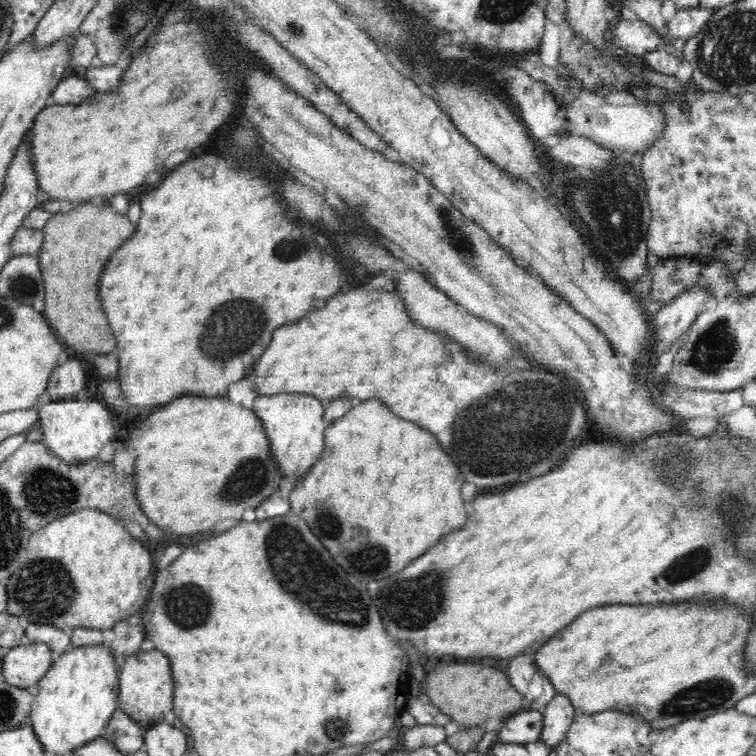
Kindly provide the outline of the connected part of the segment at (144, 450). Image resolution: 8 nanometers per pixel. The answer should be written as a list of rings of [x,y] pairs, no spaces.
[[[228,396],[224,397],[182,397],[179,399],[172,399],[170,402],[157,406],[152,410],[158,410],[154,412],[140,428],[136,428],[132,432],[132,446],[136,448],[136,462],[134,462],[134,468],[136,468],[136,474],[138,474],[138,500],[140,500],[140,505],[144,509],[144,513],[164,529],[164,531],[170,533],[174,532],[177,535],[186,535],[192,537],[193,535],[204,532],[204,530],[210,530],[214,528],[218,522],[222,520],[242,520],[242,514],[248,510],[248,508],[256,508],[258,504],[262,503],[264,498],[272,497],[274,492],[278,492],[278,486],[284,482],[284,487],[286,486],[286,478],[284,478],[284,472],[280,463],[276,461],[273,455],[272,441],[268,437],[268,431],[264,427],[262,419],[256,414],[254,409],[244,408],[242,405],[237,405],[230,401]]]

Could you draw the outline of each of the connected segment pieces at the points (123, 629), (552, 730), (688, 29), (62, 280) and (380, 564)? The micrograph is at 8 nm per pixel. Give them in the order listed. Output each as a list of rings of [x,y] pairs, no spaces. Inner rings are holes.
[[[128,619],[117,622],[112,629],[114,640],[105,646],[110,647],[121,667],[128,656],[140,652],[140,646],[146,639],[146,629],[143,624],[130,624]]]
[[[557,692],[544,712],[542,741],[548,742],[550,747],[555,748],[568,732],[577,713],[572,699],[566,693]]]
[[[688,8],[688,10],[677,11],[675,16],[666,22],[666,31],[669,38],[690,40],[702,30],[702,27],[708,22],[714,10],[704,10],[703,8]]]
[[[82,202],[67,212],[52,214],[44,228],[44,246],[40,248],[40,269],[46,287],[43,314],[48,319],[59,340],[72,348],[77,354],[108,355],[116,352],[118,342],[110,324],[108,316],[100,298],[100,278],[106,270],[112,254],[136,234],[136,226],[128,218],[115,211],[108,204],[94,205],[91,202]]]
[[[378,397],[359,401],[327,427],[320,458],[292,485],[289,499],[292,513],[312,528],[334,560],[368,583],[400,572],[436,546],[444,534],[464,526],[469,516],[462,498],[465,482],[466,477],[431,430],[400,417]]]

